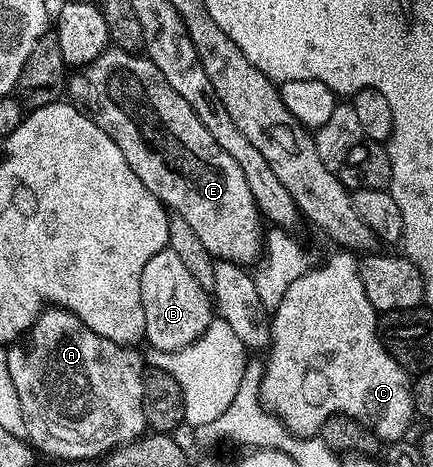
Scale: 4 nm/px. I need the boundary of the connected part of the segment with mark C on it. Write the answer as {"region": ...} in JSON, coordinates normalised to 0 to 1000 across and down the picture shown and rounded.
{"region":[[[792,531],[774,537],[741,570],[723,567],[679,600],[651,647],[624,681],[626,739],[610,803],[596,809],[600,859],[640,895],[649,895],[672,929],[693,938],[737,931],[744,908],[762,891],[797,887],[878,936],[889,949],[921,946],[952,912],[952,809],[891,754],[873,713],[873,668],[845,642],[836,617],[831,552]]]}

